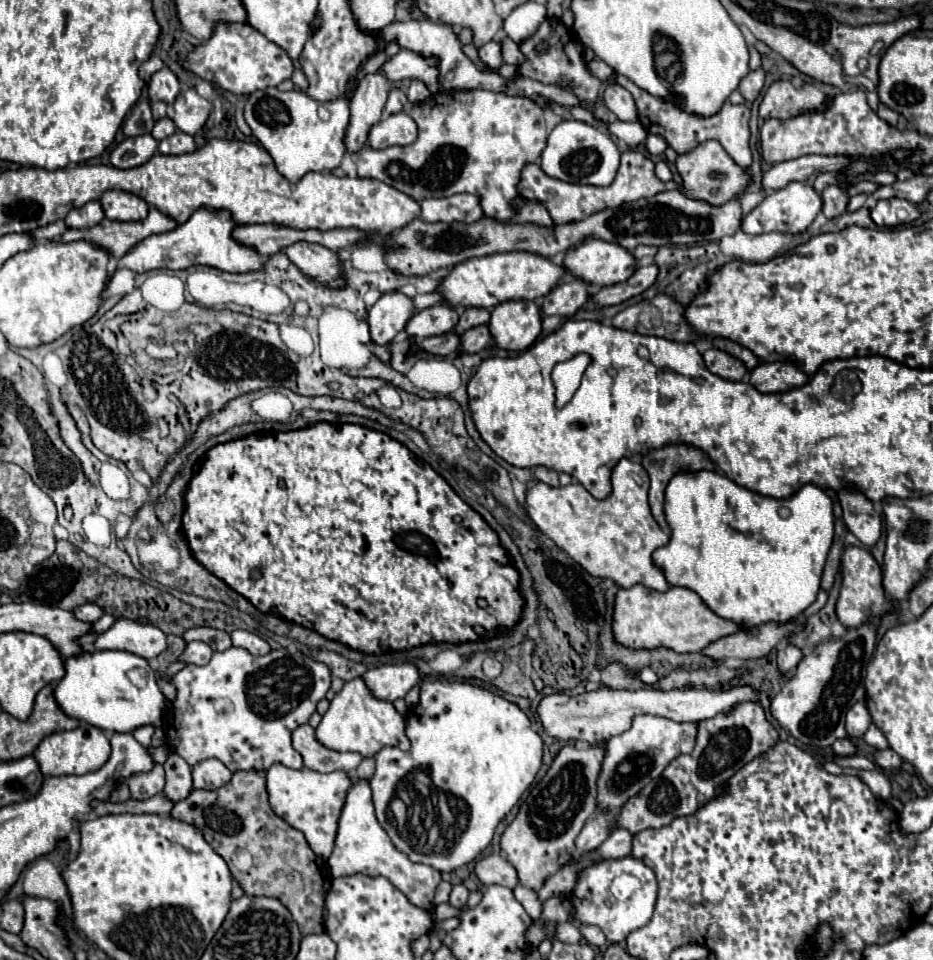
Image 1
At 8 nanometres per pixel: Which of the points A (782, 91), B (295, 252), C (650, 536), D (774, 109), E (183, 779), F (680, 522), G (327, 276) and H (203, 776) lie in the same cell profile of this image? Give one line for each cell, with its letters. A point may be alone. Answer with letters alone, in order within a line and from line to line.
A D
B G
C
E
F
H

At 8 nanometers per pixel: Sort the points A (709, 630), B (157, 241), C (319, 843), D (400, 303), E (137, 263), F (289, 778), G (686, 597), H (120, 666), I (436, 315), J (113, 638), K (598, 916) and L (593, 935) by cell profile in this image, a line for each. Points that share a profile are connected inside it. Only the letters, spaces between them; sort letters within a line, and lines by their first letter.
A G
B E
C F
D
H
I
J
K
L

